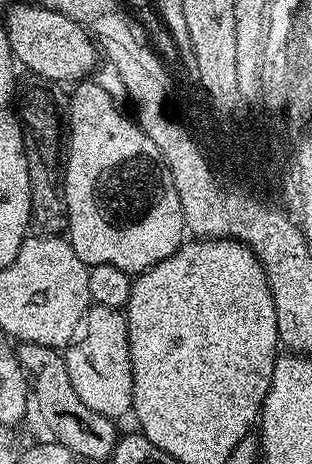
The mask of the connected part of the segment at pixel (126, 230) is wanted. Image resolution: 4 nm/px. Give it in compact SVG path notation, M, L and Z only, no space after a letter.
M83 79L71 89L70 103L68 104L68 115L66 117L66 159L62 164L62 187L64 190L64 207L66 209L66 239L71 244L74 254L86 265L109 264L118 266L118 270L129 274L139 274L148 268L154 267L158 262L165 260L174 254L185 243L186 229L184 227L184 215L182 214L182 202L178 198L178 190L174 190L172 175L164 167L164 160L160 157L158 146L150 142L150 138L140 129L131 115L123 116L116 109L112 96L100 84L95 84L95 79Z

